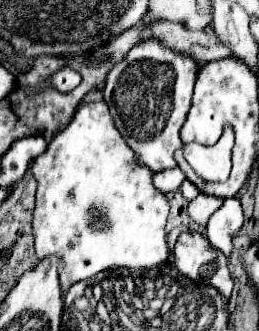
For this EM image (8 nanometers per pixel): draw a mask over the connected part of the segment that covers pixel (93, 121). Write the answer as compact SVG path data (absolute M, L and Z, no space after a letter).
M95 101L95 103L87 103L87 105L81 105L73 119L59 131L55 133L55 137L49 141L45 153L41 153L33 163L31 163L31 173L33 177L37 179L39 187L37 187L37 201L35 201L35 213L33 213L33 235L35 235L35 251L37 251L37 257L43 259L47 255L59 255L63 259L63 267L61 267L61 289L67 293L69 287L77 281L83 281L83 279L89 279L93 275L97 275L99 271L105 271L105 269L117 269L117 267L127 267L127 269L155 269L155 267L161 267L167 263L167 257L169 257L169 247L167 247L167 239L165 239L165 221L167 221L167 215L169 215L169 203L167 203L167 197L157 191L151 183L151 177L153 177L153 171L147 169L145 165L137 163L133 151L127 147L125 139L119 135L119 131L115 129L113 125L113 117L105 105L105 101Z

